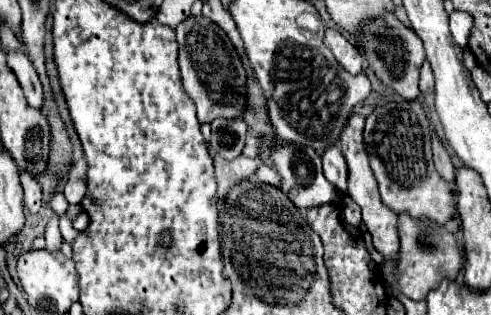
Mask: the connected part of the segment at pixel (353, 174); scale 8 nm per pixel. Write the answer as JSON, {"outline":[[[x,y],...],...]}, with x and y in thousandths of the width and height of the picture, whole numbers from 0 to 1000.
{"outline":[[[717,362],[709,394],[697,413],[697,432],[692,432],[692,476],[709,514],[709,622],[717,622],[729,641],[729,654],[737,660],[737,698],[745,711],[745,730],[758,749],[762,787],[782,813],[782,825],[798,825],[807,838],[811,800],[815,800],[811,724],[807,724],[811,679],[802,667],[790,667],[790,654],[782,654],[774,635],[770,584],[766,584],[766,565],[762,565],[754,514],[749,514],[749,476],[741,463],[737,419],[741,419],[741,375],[729,362]]]}

